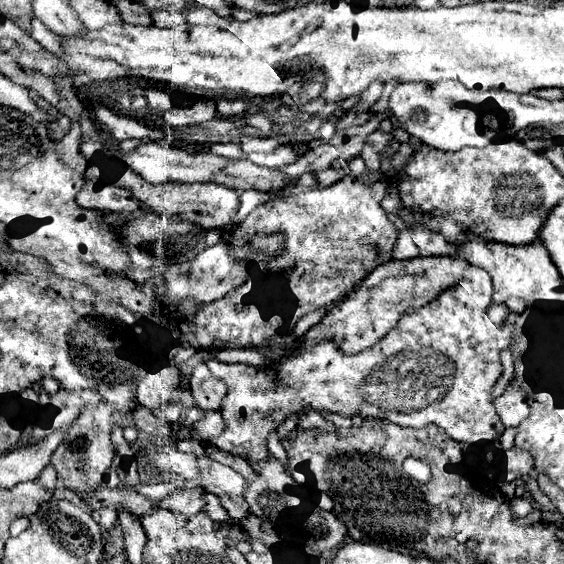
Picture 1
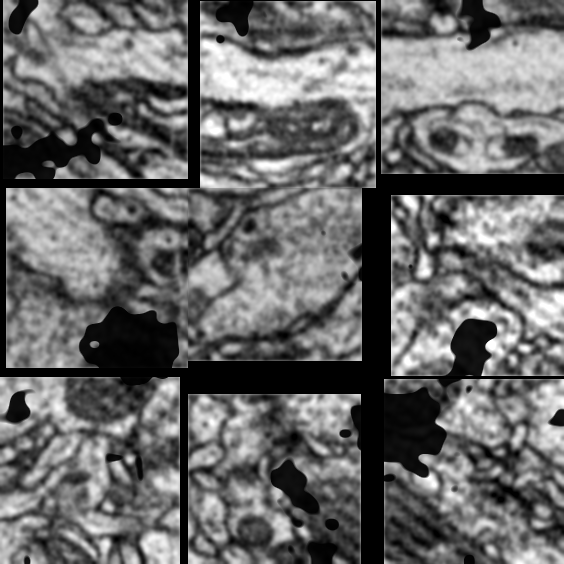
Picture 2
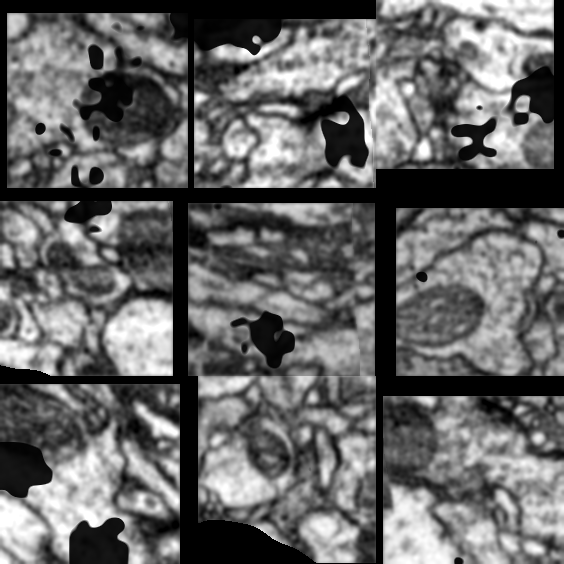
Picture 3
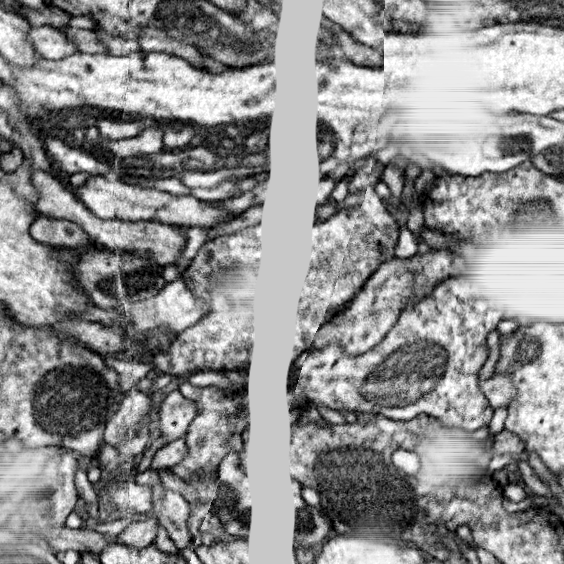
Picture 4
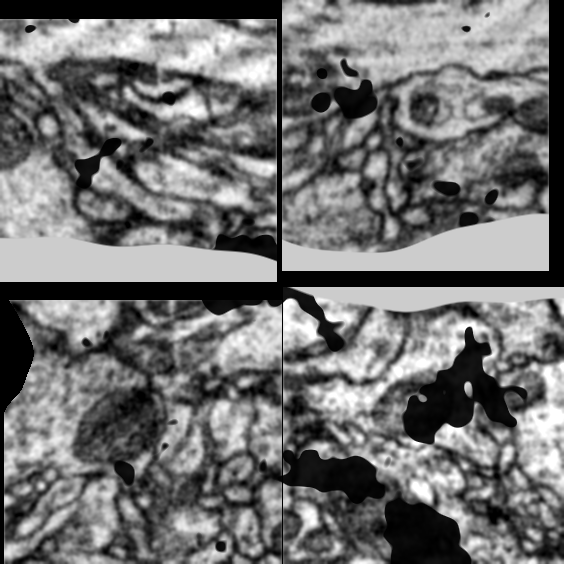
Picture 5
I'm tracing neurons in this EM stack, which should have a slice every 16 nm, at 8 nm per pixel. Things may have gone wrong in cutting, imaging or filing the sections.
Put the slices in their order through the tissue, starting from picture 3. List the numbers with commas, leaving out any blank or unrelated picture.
3, 1, 4, 2, 5

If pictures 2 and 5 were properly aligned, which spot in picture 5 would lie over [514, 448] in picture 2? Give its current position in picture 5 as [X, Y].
[504, 470]

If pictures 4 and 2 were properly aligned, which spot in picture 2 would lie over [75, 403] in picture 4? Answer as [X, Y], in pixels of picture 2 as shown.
[110, 388]

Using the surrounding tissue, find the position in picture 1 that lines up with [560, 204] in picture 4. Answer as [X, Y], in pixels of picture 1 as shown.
[542, 178]

